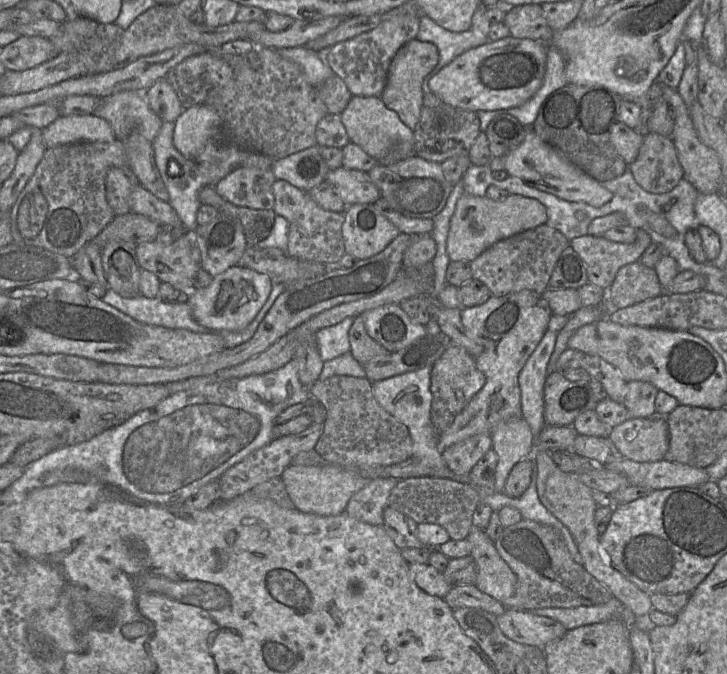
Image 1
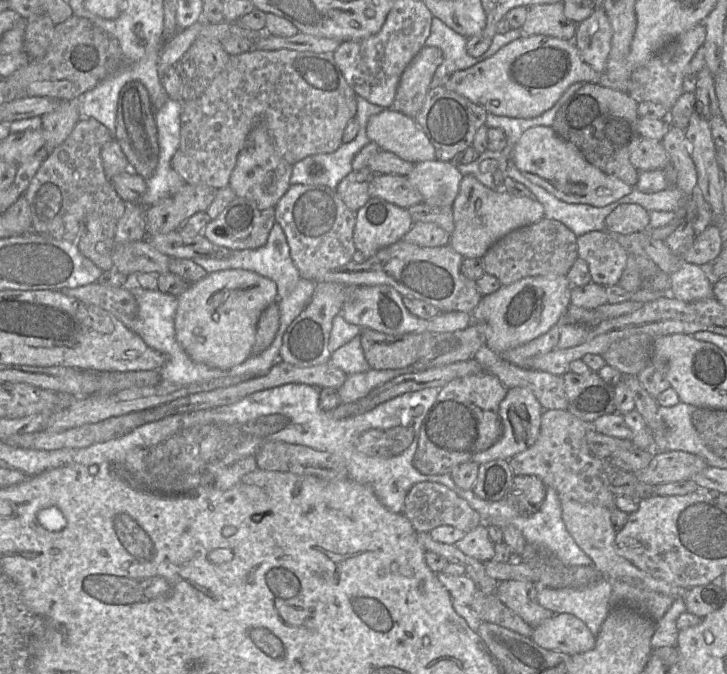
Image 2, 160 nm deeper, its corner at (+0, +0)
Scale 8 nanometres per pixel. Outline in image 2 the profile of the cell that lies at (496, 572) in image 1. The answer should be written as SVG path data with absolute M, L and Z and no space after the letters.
M500 581L495 594L525 622L536 627L555 613L542 607L537 600L537 585L531 581Z

